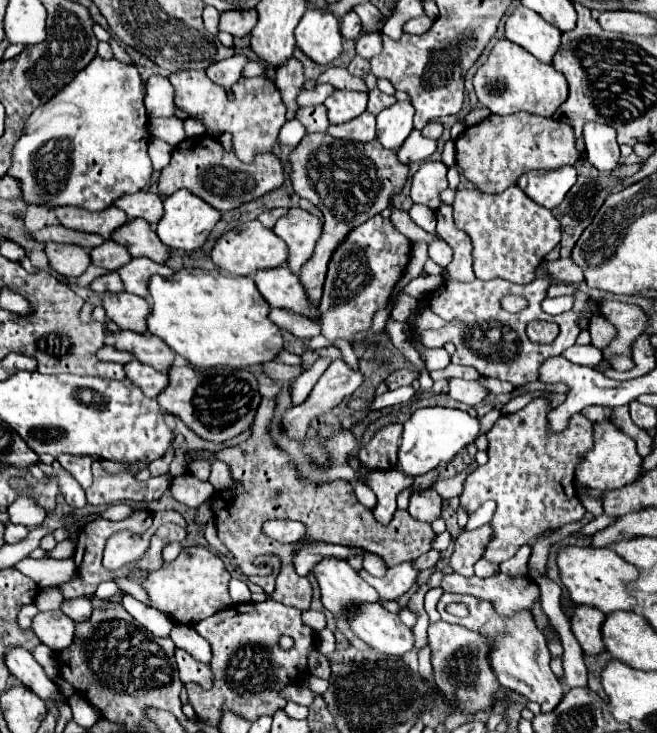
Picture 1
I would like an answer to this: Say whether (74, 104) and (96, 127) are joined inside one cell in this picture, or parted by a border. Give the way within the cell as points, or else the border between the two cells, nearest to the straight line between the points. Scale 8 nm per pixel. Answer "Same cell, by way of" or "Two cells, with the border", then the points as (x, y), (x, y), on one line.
Same cell, by way of (93, 108)

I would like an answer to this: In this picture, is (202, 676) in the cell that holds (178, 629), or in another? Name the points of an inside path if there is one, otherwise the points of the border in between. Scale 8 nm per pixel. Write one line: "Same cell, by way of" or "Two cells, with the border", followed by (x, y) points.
Two cells, with the border (176, 647), (186, 650), (195, 660), (207, 664)

